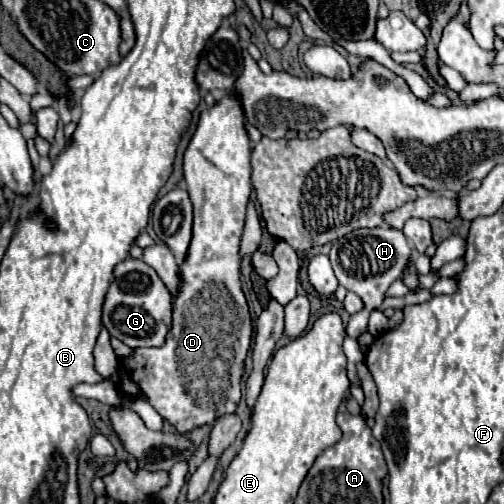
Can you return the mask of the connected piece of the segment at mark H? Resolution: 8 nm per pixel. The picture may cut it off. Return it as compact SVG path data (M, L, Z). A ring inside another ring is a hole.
M360 228L332 242L330 262L338 282L346 290L358 294L368 310L376 310L382 306L390 284L396 278L402 278L402 274L408 270L408 264L412 264L412 248L398 228Z

